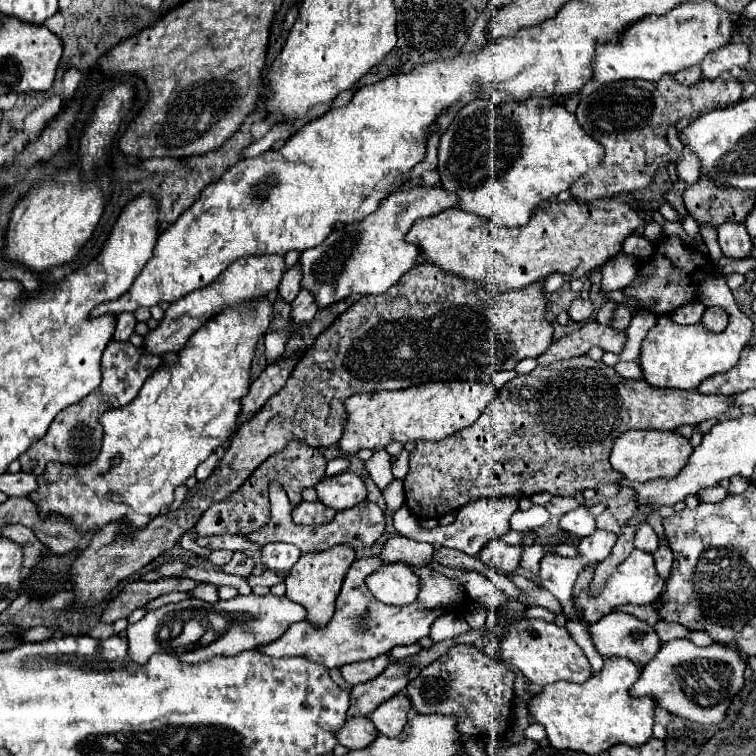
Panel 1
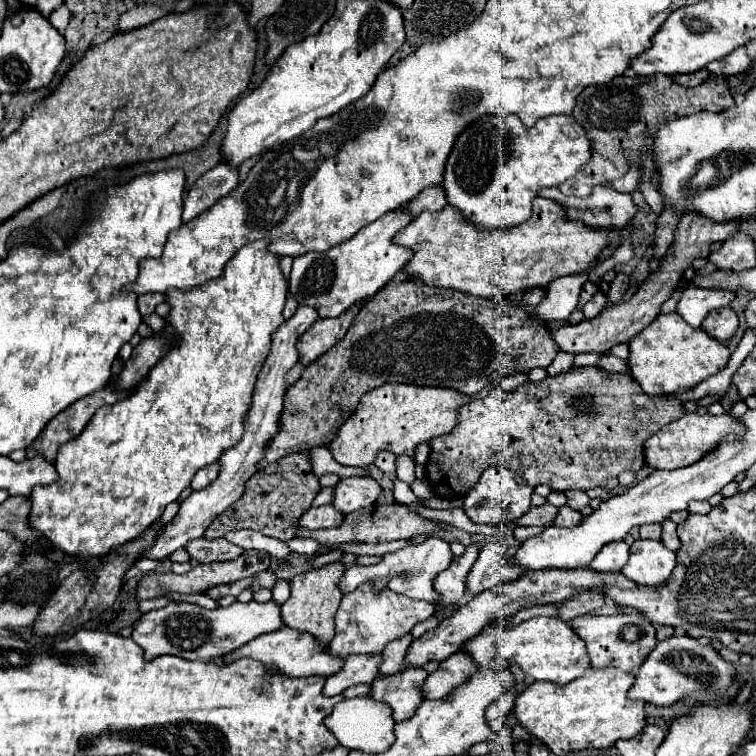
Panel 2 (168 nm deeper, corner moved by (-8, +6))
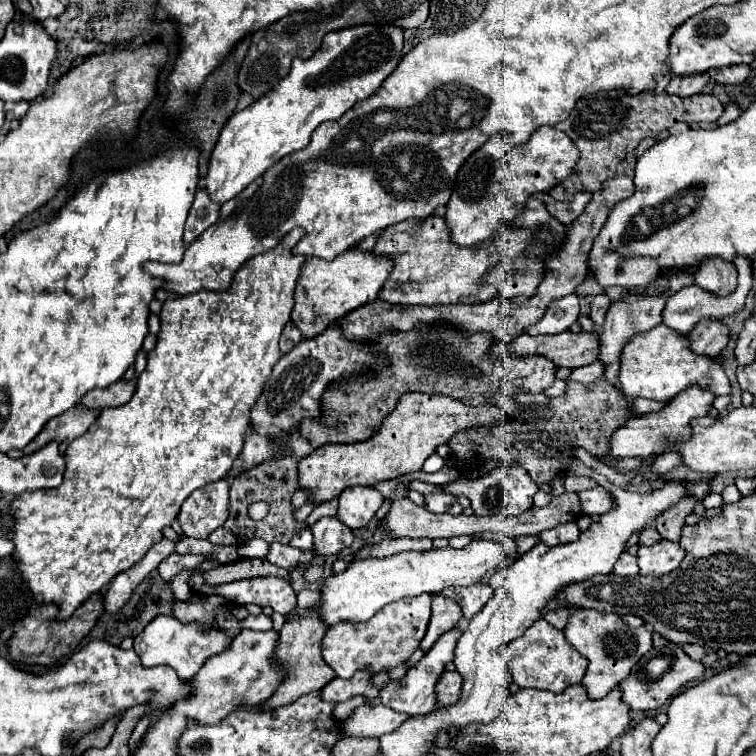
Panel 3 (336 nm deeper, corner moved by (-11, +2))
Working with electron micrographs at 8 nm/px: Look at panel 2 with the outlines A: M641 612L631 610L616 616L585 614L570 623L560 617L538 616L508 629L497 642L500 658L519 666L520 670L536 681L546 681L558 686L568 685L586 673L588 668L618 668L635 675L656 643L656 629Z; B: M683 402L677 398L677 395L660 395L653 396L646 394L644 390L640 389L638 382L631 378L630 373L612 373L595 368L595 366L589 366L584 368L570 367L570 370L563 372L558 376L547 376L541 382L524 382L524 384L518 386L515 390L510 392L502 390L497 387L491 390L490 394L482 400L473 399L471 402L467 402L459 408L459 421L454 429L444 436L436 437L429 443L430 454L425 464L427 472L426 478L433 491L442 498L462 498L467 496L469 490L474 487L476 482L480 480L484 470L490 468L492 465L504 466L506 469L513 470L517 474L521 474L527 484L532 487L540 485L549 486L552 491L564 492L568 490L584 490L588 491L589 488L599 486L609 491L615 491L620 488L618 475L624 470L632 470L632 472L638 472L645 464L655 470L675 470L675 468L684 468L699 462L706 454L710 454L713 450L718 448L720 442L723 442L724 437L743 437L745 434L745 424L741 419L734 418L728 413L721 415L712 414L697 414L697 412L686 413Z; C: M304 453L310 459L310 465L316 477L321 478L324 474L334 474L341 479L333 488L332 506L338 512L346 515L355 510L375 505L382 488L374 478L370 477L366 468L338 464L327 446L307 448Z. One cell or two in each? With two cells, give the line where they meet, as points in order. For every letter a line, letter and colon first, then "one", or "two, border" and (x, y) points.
A: two, border (569, 623), (571, 629), (584, 643), (591, 666)
B: two, border (685, 413), (664, 425), (644, 443), (643, 457), (645, 463)
C: two, border (369, 477), (349, 476), (341, 479)

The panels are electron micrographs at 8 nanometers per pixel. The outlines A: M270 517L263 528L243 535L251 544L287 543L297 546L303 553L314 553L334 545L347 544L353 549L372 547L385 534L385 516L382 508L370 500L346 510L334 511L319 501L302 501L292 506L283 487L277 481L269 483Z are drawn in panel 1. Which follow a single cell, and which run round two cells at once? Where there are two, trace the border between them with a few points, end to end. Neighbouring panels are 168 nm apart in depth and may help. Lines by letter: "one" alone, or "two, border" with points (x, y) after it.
A: two, border (292, 506), (291, 517), (296, 523), (302, 524), (325, 523), (336, 511)

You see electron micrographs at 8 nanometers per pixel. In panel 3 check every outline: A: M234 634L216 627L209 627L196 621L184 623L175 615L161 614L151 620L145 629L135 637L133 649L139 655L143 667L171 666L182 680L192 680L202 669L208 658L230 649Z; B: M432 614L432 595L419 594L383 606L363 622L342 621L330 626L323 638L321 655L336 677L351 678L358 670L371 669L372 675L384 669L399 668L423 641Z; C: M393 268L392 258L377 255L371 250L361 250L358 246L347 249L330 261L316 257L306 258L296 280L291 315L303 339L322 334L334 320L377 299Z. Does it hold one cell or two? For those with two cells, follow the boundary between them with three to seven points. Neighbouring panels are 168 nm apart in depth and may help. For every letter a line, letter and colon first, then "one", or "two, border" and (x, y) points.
A: one
B: one
C: one

